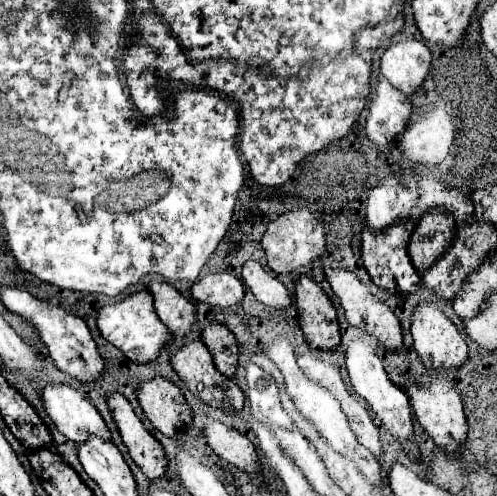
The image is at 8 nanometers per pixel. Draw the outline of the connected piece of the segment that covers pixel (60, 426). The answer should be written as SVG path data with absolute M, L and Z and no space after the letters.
M45 386L41 388L41 398L47 414L55 422L57 430L71 442L83 444L89 436L99 436L111 442L107 424L103 422L97 408L71 386Z

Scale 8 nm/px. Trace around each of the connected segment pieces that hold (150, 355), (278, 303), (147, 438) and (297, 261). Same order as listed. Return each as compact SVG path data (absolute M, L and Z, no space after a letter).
M147 290L131 294L123 302L117 302L113 306L103 306L97 322L99 322L99 330L105 336L105 340L109 340L113 346L125 352L125 356L137 364L155 362L161 350L165 348L165 344L173 338L171 332L159 322L155 308L153 308L153 296Z
M249 260L243 266L243 280L261 304L275 310L287 310L291 306L289 290L275 276L271 276L259 262Z
M121 394L109 396L109 408L119 426L121 438L129 448L133 462L143 470L149 480L157 480L165 476L165 468L169 464L163 446L145 430L141 420L135 416L131 404Z
M307 208L287 212L273 220L261 240L265 256L267 256L267 266L277 272L277 274L289 274L301 266L309 266L311 262L319 260L325 254L325 236L323 228L319 226L317 216L313 216Z

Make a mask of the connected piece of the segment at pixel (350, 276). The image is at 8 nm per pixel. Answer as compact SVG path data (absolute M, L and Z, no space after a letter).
M325 268L325 276L327 276L327 280L331 284L331 290L335 292L341 308L345 310L345 318L351 326L365 330L367 334L371 334L377 340L377 344L381 344L383 348L387 348L391 352L399 352L403 348L403 334L401 334L399 320L381 300L377 300L369 292L367 286L361 284L361 280L353 272L343 270L343 268Z

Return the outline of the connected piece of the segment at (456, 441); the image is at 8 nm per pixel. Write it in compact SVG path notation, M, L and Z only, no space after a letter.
M437 376L437 378L433 378L433 382L429 386L407 386L405 392L411 400L417 422L425 428L425 432L433 438L433 442L445 454L455 454L467 438L467 418L463 414L461 398L455 392L453 384L449 380L445 380L443 376Z

